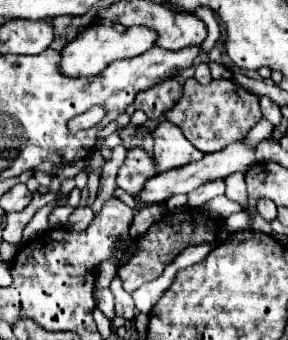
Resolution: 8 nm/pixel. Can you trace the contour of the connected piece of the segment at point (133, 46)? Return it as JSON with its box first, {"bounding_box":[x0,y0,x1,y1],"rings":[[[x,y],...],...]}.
{"bounding_box":[62,25,156,75],"rings":[[[90,25],[86,27],[72,43],[62,49],[62,73],[64,75],[98,75],[114,59],[128,59],[140,55],[156,45],[156,35],[150,27],[130,27],[124,33],[118,33],[110,25]]]}

